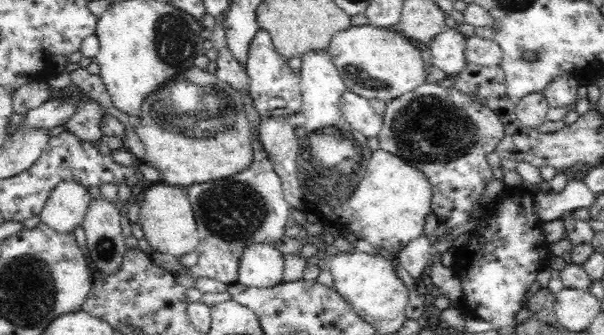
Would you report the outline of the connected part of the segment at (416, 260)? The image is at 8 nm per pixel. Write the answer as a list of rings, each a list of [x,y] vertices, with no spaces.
[[[422,234],[419,238],[408,242],[396,257],[399,264],[414,279],[415,287],[418,286],[418,280],[424,274],[424,270],[428,270],[428,265],[431,264],[433,257],[430,253],[431,242],[425,234]]]

